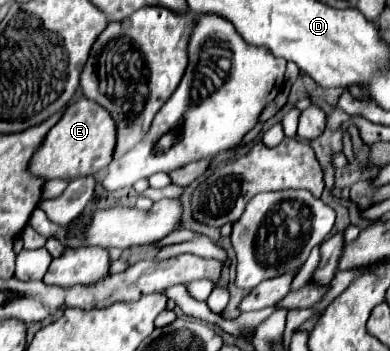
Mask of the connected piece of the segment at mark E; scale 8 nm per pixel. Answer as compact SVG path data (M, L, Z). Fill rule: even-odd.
M81 96L77 102L69 104L61 116L61 120L47 132L39 148L29 160L29 172L33 176L51 180L75 180L89 174L95 174L97 170L105 168L113 158L113 146L115 146L115 122L111 116L107 116L105 108L99 108L99 104L87 100Z

